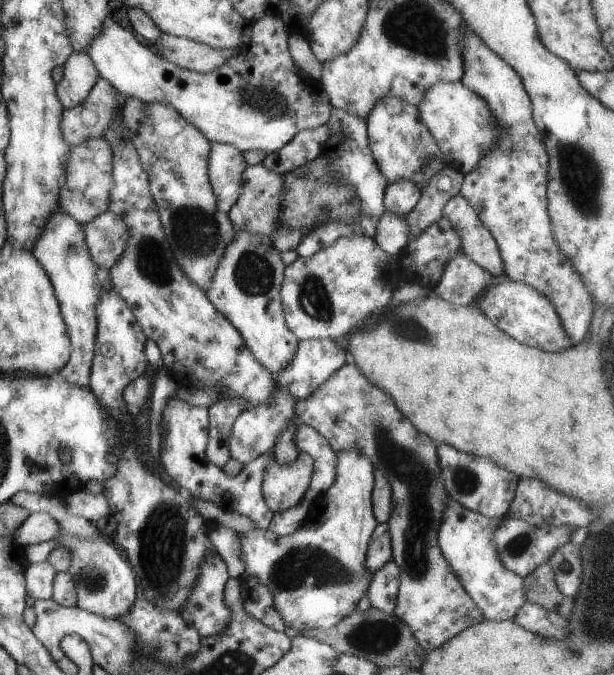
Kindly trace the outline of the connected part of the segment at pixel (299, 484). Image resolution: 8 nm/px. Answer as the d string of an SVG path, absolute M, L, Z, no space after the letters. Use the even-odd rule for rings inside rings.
M300 453L289 465L281 465L273 456L263 476L262 494L273 513L296 506L305 495L313 475L313 458Z

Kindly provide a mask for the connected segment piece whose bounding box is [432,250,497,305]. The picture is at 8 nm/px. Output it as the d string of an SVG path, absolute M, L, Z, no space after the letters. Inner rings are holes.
M460 250L446 263L432 293L453 305L470 305L496 280L492 273L478 266Z

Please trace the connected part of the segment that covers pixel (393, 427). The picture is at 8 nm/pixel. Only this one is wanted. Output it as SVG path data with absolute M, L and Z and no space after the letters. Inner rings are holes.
M351 359L343 367L333 372L327 382L323 382L310 398L297 399L295 404L297 421L308 425L325 436L330 446L337 452L355 448L373 462L375 472L383 473L392 487L393 511L388 520L393 561L400 567L401 583L396 597L394 614L403 620L414 633L416 640L427 650L443 645L461 630L478 624L485 619L470 594L458 580L449 560L439 545L439 526L443 519L450 496L442 479L437 443L427 434L420 432L396 406L394 399L370 382Z

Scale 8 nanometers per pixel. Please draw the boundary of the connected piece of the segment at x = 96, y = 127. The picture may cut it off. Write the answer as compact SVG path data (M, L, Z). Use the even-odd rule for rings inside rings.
M100 77L82 103L63 110L63 141L71 147L88 139L102 137L125 103L125 98L120 96L110 82Z

